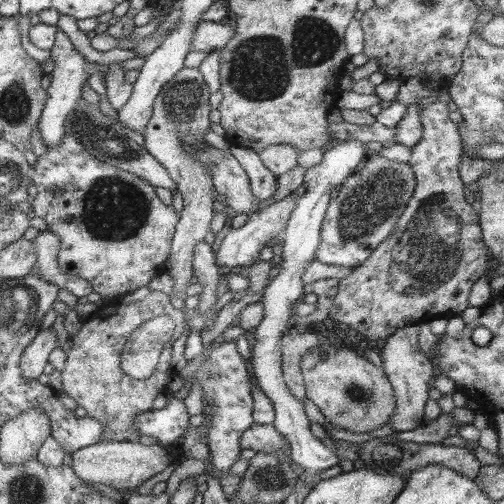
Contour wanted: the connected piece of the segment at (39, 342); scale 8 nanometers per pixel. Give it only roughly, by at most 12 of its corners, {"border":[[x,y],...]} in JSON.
{"border":[[47,330],[39,332],[19,362],[23,380],[43,378],[43,368],[57,346]]}

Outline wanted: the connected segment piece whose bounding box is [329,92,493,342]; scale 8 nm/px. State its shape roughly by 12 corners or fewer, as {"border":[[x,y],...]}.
{"border":[[419,108],[413,196],[329,324],[383,342],[461,316],[491,272],[463,134]]}

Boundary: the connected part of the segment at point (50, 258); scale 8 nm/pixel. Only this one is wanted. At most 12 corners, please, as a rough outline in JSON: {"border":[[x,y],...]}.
{"border":[[45,230],[33,242],[29,276],[67,290],[77,300],[93,292],[81,276],[61,272],[61,242]]}

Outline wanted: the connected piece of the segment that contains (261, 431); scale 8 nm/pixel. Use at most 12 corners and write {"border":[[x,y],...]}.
{"border":[[251,424],[241,436],[241,448],[271,454],[287,446],[275,428]]}

